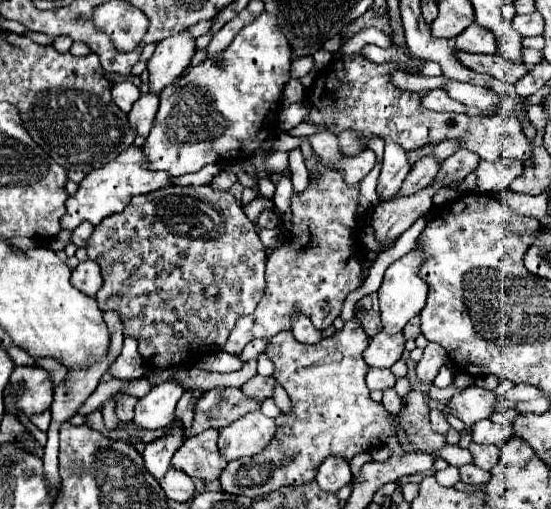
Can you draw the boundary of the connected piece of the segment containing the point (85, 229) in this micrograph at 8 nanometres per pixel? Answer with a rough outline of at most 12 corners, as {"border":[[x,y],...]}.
{"border":[[88,222],[72,232],[72,242],[78,248],[86,246],[94,232]]}

